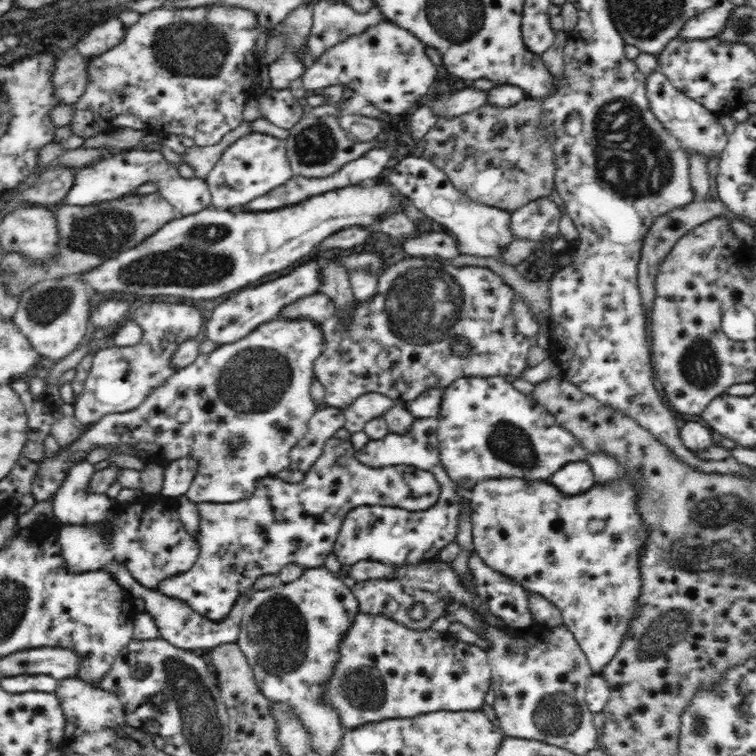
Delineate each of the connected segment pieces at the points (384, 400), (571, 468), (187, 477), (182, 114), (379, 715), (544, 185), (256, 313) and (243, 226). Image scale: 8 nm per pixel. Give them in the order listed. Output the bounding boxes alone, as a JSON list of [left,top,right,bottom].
[[344,392,397,433],[550,461,596,496],[161,456,198,499],[69,6,263,146],[327,613,492,729],[410,98,555,212],[206,262,322,345],[84,184,409,300]]

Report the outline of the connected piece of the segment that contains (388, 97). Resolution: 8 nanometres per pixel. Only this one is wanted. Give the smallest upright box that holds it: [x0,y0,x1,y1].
[303,22,436,116]

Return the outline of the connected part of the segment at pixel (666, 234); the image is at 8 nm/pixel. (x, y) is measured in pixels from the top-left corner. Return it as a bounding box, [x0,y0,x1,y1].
[638,200,737,310]

